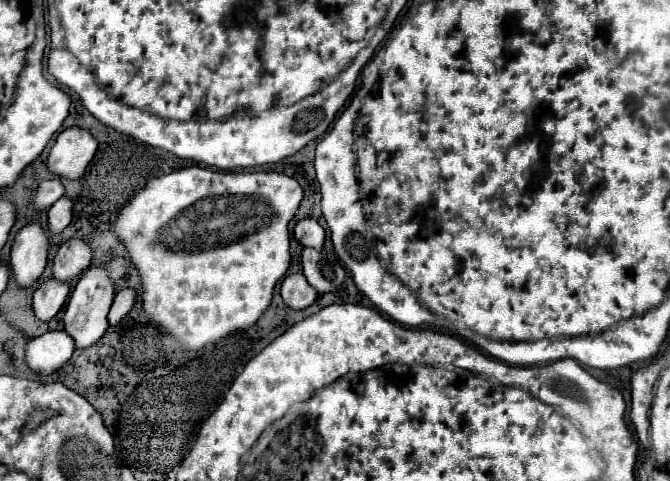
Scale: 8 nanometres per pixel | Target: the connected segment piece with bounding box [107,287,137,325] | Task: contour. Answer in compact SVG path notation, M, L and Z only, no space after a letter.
M121 289L117 295L115 295L115 301L111 305L111 311L109 311L109 325L117 325L129 311L131 307L135 305L135 299L137 299L137 291L135 289Z

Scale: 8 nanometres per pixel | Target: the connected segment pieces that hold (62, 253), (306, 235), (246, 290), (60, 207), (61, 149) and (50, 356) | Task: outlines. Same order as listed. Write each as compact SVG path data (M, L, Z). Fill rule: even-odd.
M83 239L65 241L53 259L53 277L59 281L73 279L91 265L91 257L93 249L87 241Z
M303 217L295 225L295 239L305 247L321 247L325 241L325 231L315 217Z
M185 167L151 179L119 213L113 231L123 239L143 281L147 319L173 335L185 351L197 351L235 331L257 323L269 307L273 287L289 269L289 221L303 199L301 185L283 173L221 173Z
M61 197L57 203L53 203L47 211L49 217L49 229L53 233L63 231L69 223L71 223L71 215L73 215L73 201L69 197Z
M81 127L63 129L49 151L47 167L57 177L79 179L97 151L97 139Z
M47 331L45 335L31 339L25 351L27 365L39 373L57 371L75 351L75 341L67 331Z

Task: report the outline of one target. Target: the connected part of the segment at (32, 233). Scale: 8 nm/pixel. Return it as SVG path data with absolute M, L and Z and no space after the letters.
M39 221L27 223L13 241L11 247L11 271L21 287L37 281L47 265L49 235Z

